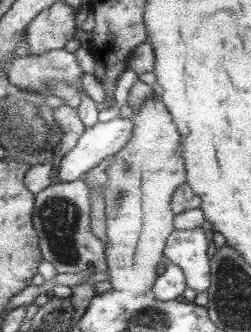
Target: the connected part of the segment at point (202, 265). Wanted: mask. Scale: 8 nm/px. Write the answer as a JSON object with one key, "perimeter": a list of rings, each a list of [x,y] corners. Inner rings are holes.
{"perimeter":[[[207,227],[174,230],[166,239],[162,254],[175,263],[183,273],[186,286],[195,292],[206,292],[210,285],[209,257],[207,257]]]}

